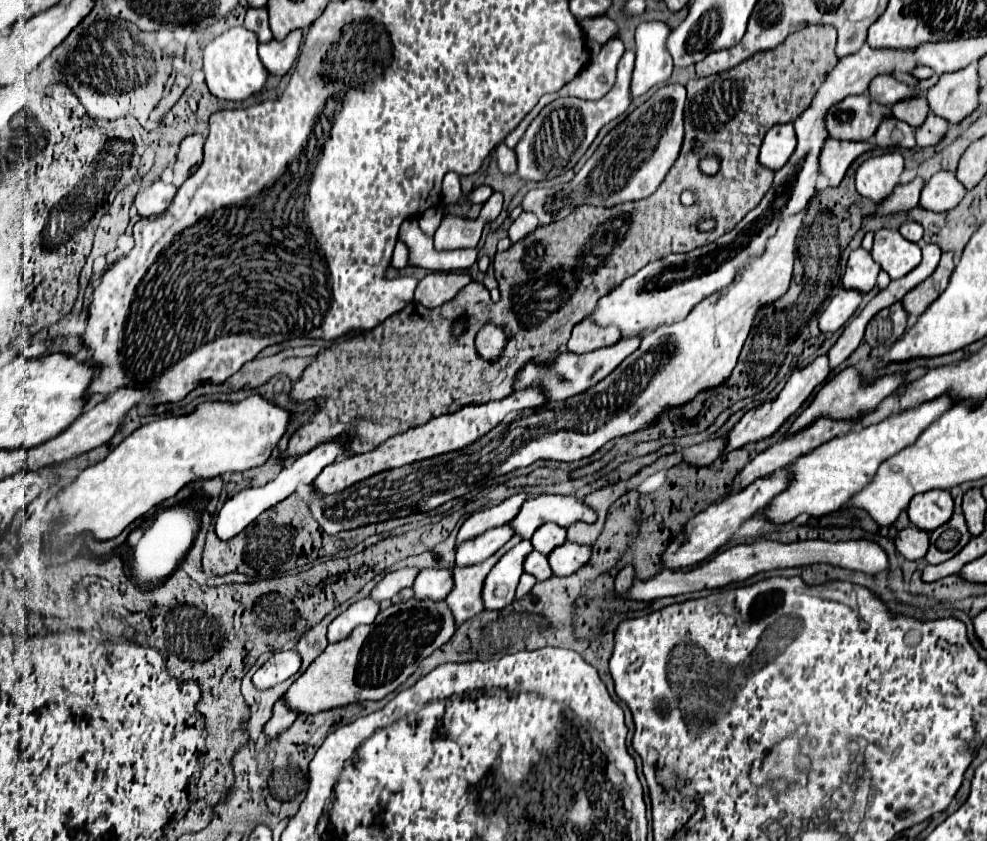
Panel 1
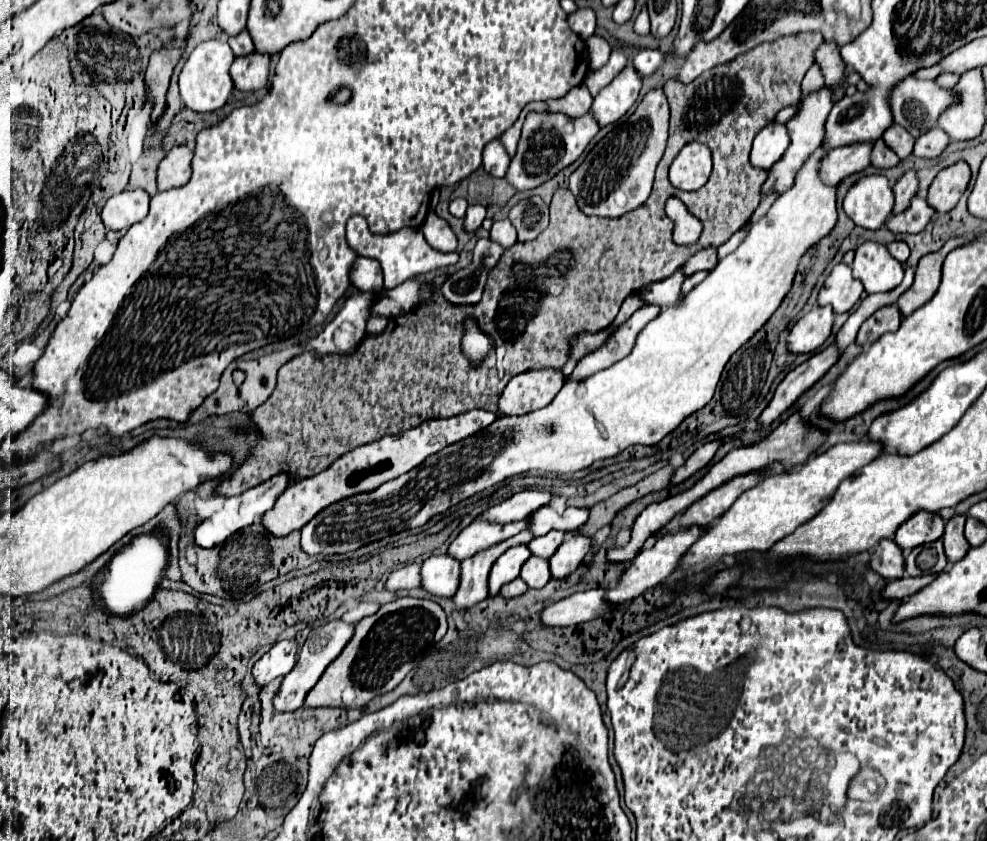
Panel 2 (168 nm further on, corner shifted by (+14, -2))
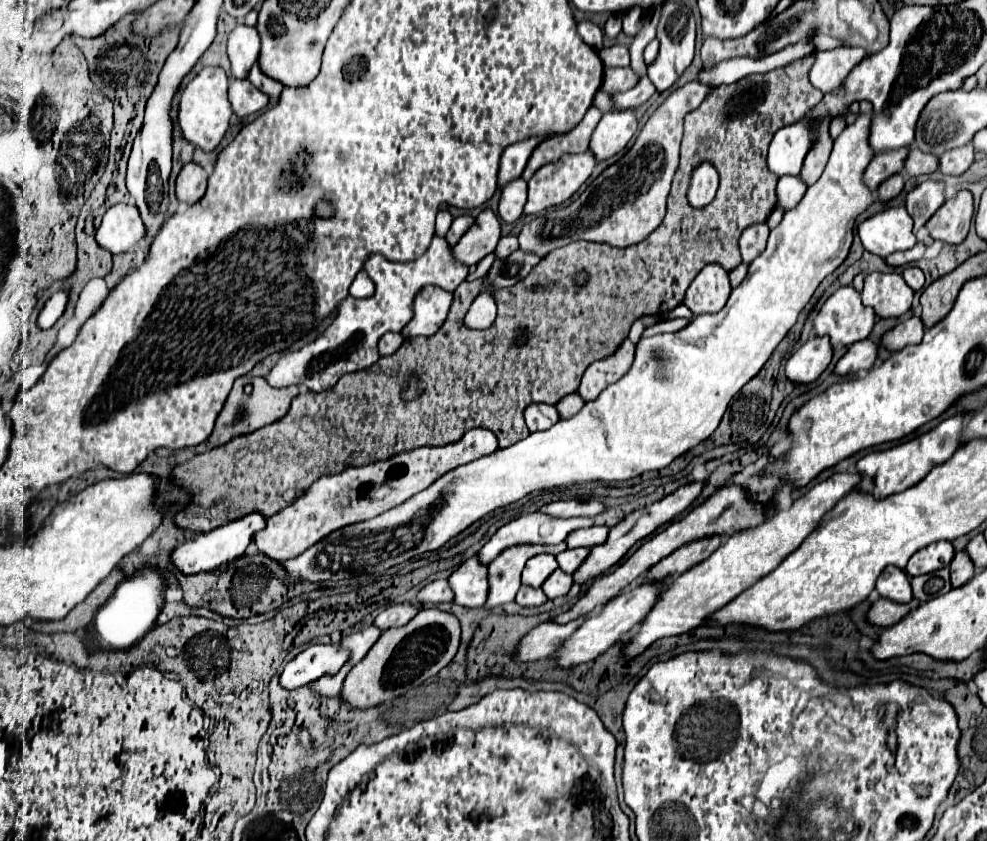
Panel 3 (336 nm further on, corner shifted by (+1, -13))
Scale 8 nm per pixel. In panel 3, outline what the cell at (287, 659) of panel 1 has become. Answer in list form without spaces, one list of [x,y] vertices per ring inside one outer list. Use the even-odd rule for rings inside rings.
[[[309,645],[295,655],[283,669],[279,683],[285,689],[297,689],[309,685],[325,673],[337,673],[347,661],[349,651],[337,645]]]

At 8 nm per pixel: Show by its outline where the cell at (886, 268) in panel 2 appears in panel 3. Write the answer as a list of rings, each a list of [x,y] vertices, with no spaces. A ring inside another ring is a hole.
[[[873,271],[865,277],[865,289],[861,291],[863,305],[875,309],[879,317],[899,317],[909,311],[913,301],[913,289],[899,273]]]

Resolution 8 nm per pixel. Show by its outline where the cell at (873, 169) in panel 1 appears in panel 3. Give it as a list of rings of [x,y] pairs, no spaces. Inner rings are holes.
[[[905,205],[887,207],[859,225],[859,237],[867,251],[887,257],[893,251],[905,251],[915,245],[913,219],[905,211]]]

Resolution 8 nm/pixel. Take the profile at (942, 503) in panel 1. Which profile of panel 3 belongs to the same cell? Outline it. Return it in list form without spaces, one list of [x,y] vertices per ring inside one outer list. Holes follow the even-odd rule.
[[[937,541],[937,543],[931,543],[929,547],[923,547],[921,551],[917,551],[909,559],[905,571],[911,577],[931,573],[935,569],[941,569],[941,567],[949,565],[953,555],[955,555],[955,549],[953,549],[953,545],[949,541]]]

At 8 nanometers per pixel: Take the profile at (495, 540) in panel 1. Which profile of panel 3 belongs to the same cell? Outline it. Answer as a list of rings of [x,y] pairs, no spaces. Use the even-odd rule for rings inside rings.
[[[543,513],[521,515],[515,521],[499,527],[493,537],[479,551],[481,563],[489,565],[501,551],[525,543],[561,543],[571,531],[581,527],[591,527],[591,517],[573,517],[573,519],[553,519]]]

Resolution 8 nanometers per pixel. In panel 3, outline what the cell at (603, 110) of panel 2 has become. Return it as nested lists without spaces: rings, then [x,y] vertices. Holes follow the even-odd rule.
[[[635,109],[605,113],[591,137],[589,151],[595,153],[597,161],[603,161],[619,153],[629,143],[629,139],[635,135],[637,125],[639,121],[637,121]]]

